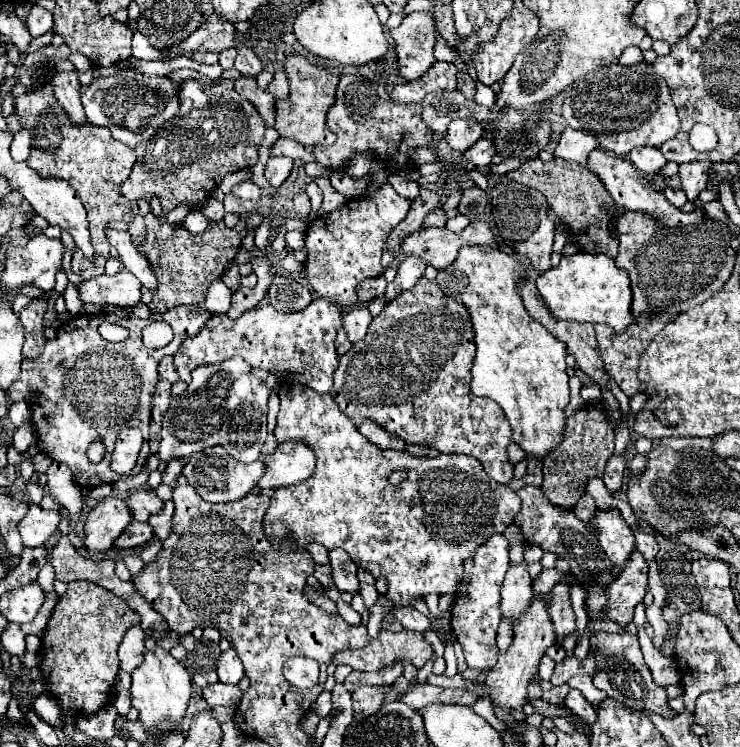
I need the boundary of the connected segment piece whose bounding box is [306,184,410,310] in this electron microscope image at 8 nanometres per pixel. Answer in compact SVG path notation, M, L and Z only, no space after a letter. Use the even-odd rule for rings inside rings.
M390 184L378 188L372 196L352 199L346 206L320 216L306 232L306 280L324 298L346 310L358 302L356 288L368 276L382 272L380 256L388 234L406 218L410 202L396 194Z

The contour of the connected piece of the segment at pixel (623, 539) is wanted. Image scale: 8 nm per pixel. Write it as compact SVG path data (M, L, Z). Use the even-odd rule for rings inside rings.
M596 512L592 526L598 530L600 546L604 548L610 562L616 566L626 564L632 552L636 550L636 542L630 526L624 522L624 518L620 518L620 512Z

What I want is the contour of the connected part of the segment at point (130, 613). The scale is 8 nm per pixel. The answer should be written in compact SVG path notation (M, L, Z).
M70 582L64 596L58 598L54 612L44 630L40 648L40 670L50 694L64 710L94 714L110 700L110 688L120 670L116 654L128 626L138 624L134 610L120 598L92 582Z

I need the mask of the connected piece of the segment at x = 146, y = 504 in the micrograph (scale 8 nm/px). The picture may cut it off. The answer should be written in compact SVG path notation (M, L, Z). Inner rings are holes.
M136 490L126 500L128 510L132 512L132 518L138 522L148 522L152 514L158 514L164 506L164 502L152 492L152 490Z

